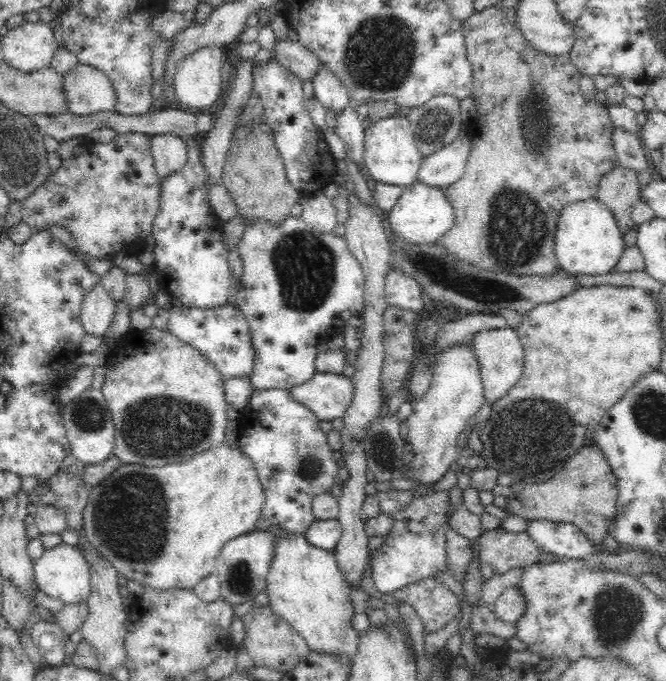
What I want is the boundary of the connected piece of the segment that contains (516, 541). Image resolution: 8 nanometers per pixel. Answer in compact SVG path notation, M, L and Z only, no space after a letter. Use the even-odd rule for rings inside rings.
M501 526L483 531L479 542L479 569L483 583L496 574L504 574L512 568L526 567L538 561L541 550L526 531L513 533Z

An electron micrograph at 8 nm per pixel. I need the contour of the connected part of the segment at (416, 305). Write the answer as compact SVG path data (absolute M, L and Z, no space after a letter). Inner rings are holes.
M389 269L385 278L386 302L404 310L418 313L423 308L422 288L416 279L402 271Z

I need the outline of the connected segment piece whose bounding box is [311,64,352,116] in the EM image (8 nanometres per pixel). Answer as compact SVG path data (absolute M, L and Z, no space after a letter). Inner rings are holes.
M324 64L311 81L314 96L326 107L326 110L333 110L336 116L348 103L352 103L347 88L341 83L338 75Z

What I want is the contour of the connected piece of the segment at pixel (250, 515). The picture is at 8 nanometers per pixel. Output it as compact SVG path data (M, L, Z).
M222 442L222 444L214 446L210 450L204 450L204 452L194 454L191 458L182 460L182 462L168 464L168 466L162 466L162 468L122 463L120 468L116 468L103 482L92 487L88 505L84 506L82 512L82 521L84 521L84 530L82 532L86 535L88 543L94 546L102 557L110 561L116 567L116 571L125 576L127 580L134 580L140 585L149 586L156 590L192 589L194 585L206 578L206 575L215 572L218 553L228 541L255 530L256 521L262 516L264 500L264 488L259 481L254 463L240 450L238 444Z

